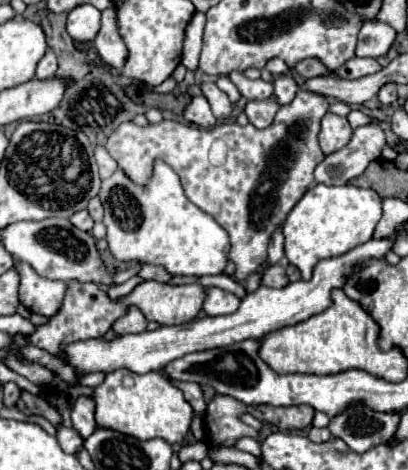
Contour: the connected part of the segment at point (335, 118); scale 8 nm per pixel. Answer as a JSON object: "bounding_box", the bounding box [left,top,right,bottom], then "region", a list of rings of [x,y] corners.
{"bounding_box":[318,113,352,155],"region":[[[326,113],[322,117],[322,129],[320,129],[318,141],[324,155],[330,155],[332,151],[342,149],[350,141],[350,137],[352,137],[352,129],[346,117],[340,117],[334,113]]]}

